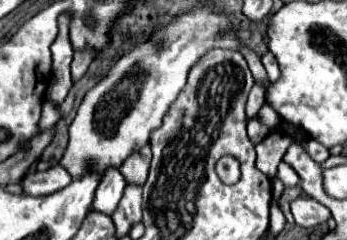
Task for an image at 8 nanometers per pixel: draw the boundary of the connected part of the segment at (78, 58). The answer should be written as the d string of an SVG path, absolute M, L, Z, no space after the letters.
M75 51L75 57L73 57L73 65L71 65L71 75L73 75L73 81L79 81L89 65L93 61L93 51Z

